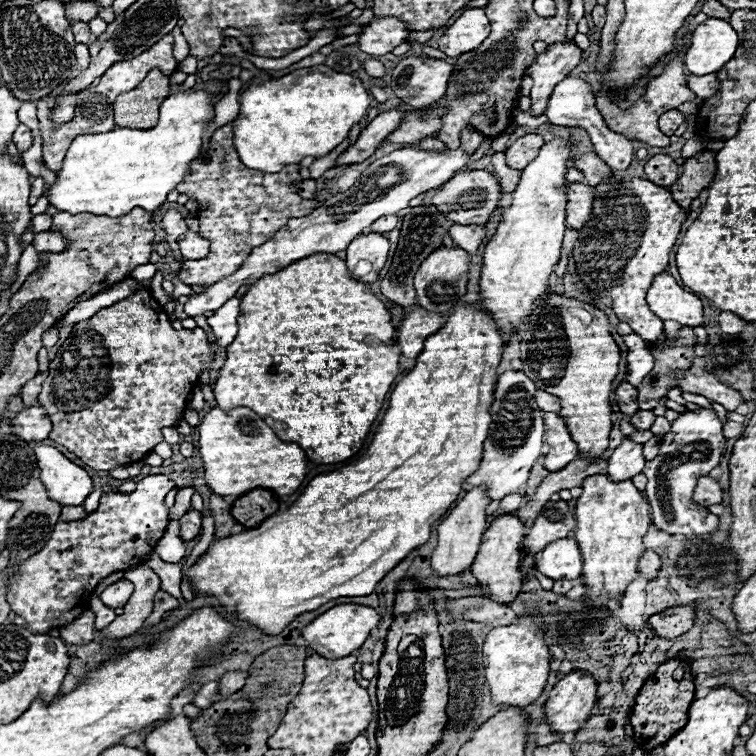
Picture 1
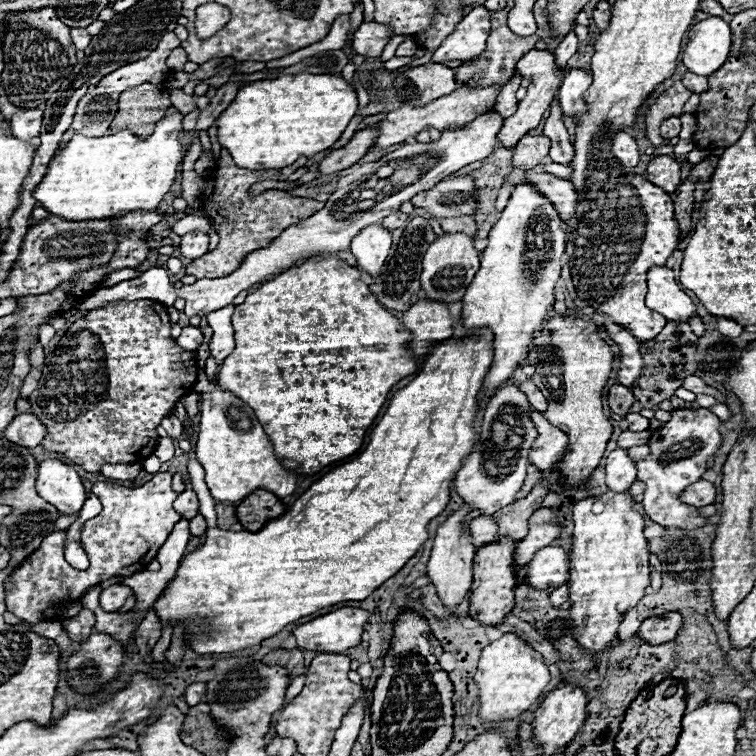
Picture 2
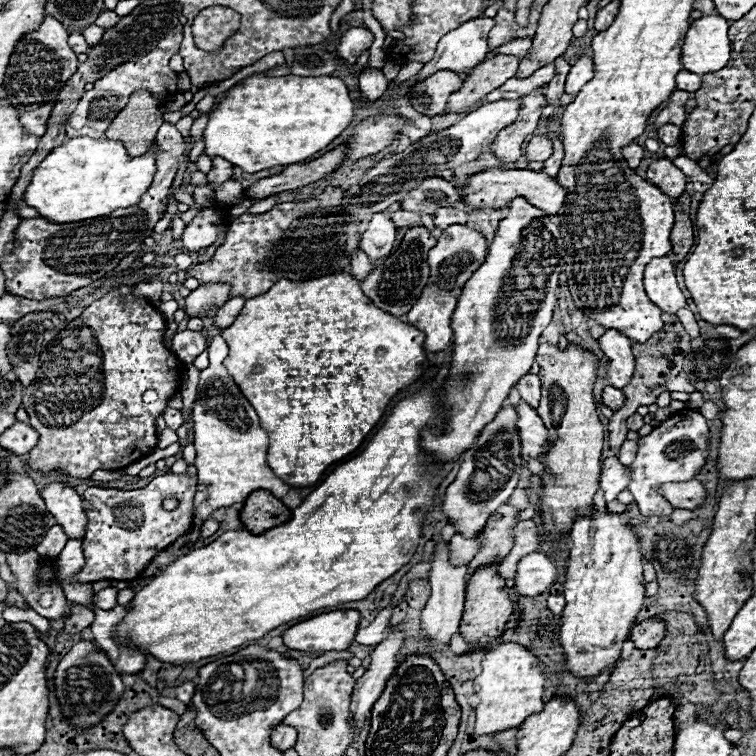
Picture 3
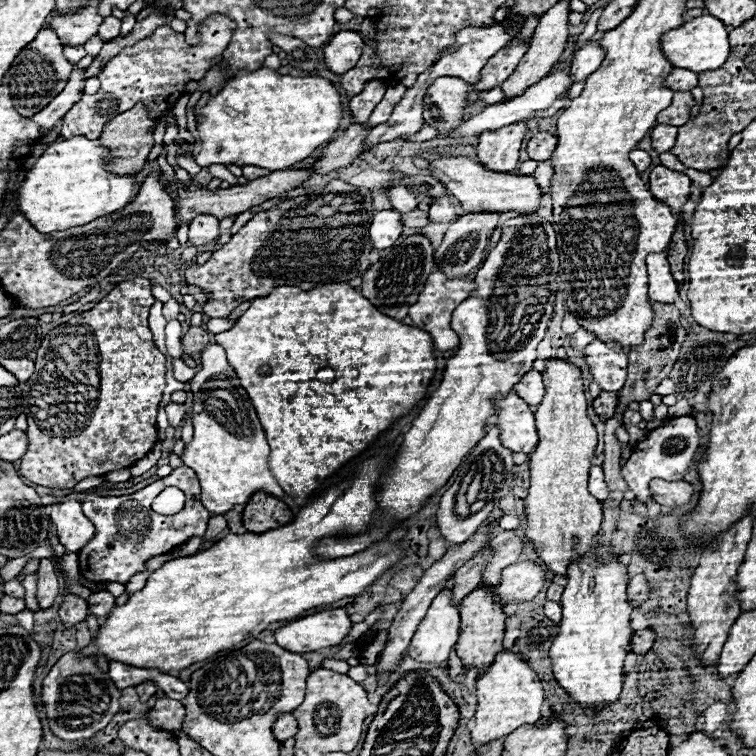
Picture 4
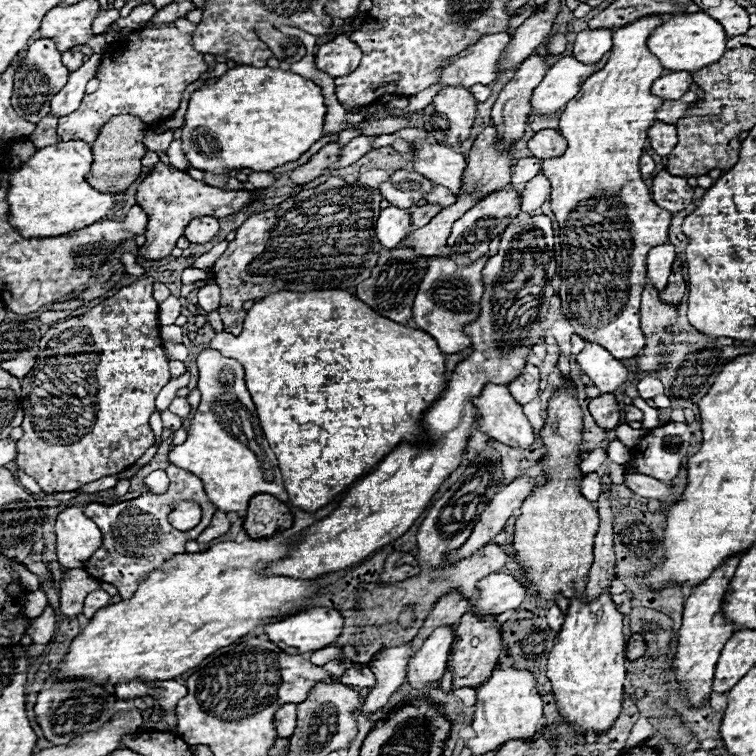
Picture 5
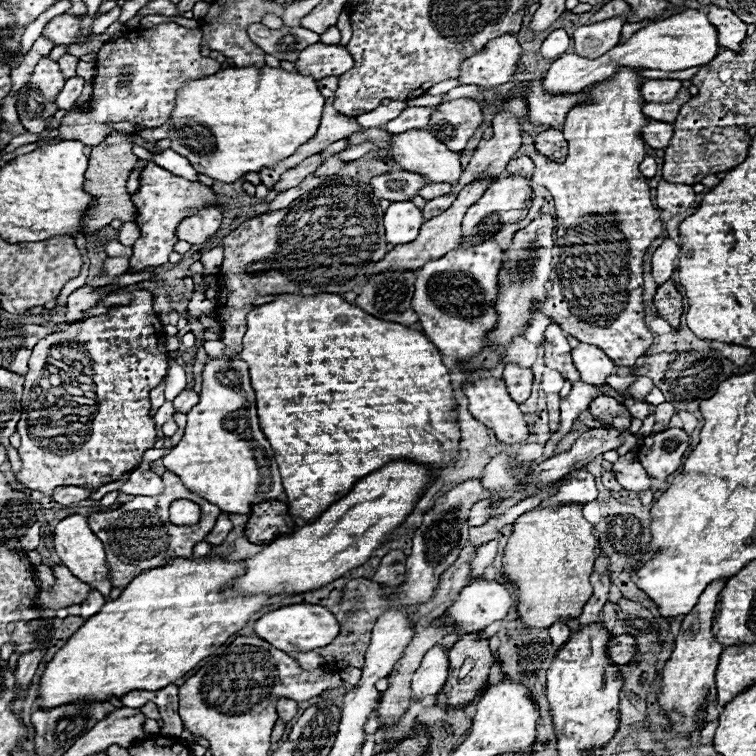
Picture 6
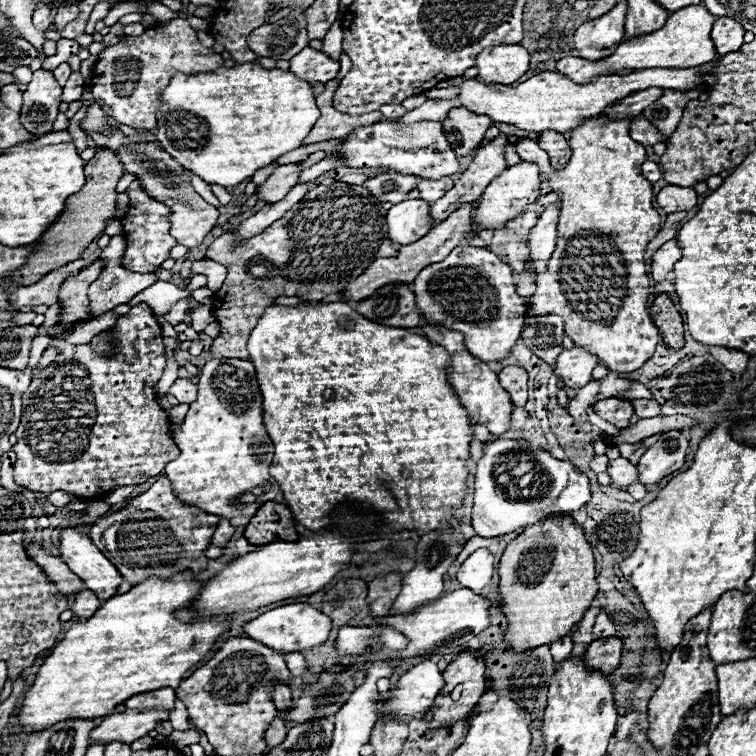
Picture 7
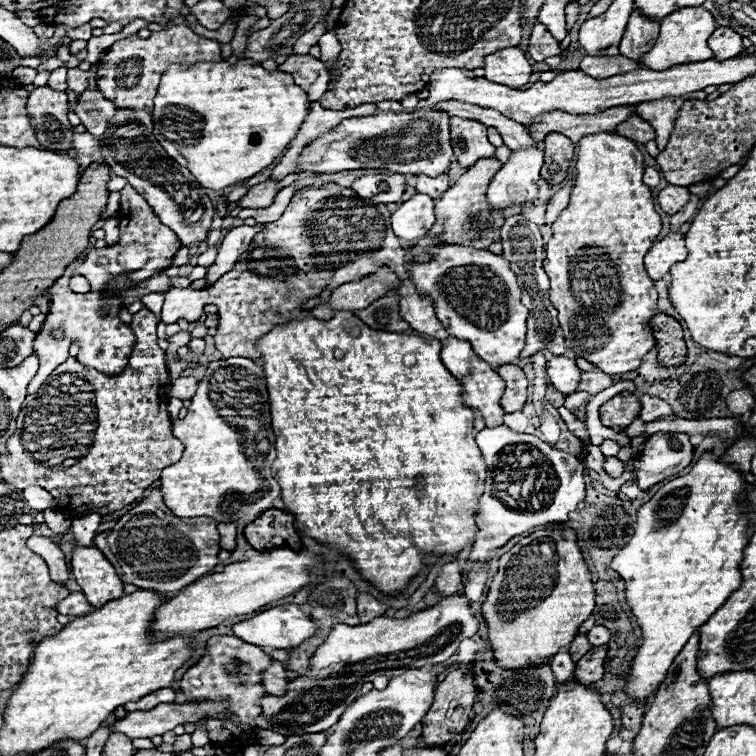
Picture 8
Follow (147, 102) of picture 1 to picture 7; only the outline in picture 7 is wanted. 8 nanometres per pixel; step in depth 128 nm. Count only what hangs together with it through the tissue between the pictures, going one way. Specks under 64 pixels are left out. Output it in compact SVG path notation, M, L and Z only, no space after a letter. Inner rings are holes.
M100 148L96 150L94 158L88 160L84 172L86 172L86 184L82 186L80 192L76 192L72 198L66 200L66 208L60 220L56 220L54 228L50 232L44 232L44 236L36 242L40 244L36 254L32 254L28 264L20 268L16 276L12 276L16 284L34 284L36 280L40 280L40 276L52 272L52 268L60 268L72 260L78 260L84 248L104 232L106 222L116 214L116 196L118 196L116 184L124 174L124 164L120 162L120 158L112 150Z

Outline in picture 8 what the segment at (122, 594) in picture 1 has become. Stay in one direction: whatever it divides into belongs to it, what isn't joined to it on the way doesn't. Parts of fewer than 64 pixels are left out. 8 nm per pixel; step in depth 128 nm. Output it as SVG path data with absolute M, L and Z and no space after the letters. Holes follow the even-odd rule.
M72 592L68 598L64 598L58 604L58 612L68 614L68 616L84 616L84 614L90 614L92 610L94 610L94 606L88 604L88 600L82 592Z

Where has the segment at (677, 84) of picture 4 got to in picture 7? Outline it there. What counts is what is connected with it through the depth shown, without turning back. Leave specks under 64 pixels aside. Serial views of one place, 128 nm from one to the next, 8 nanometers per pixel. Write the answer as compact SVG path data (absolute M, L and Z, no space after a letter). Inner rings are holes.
M648 88L644 92L634 92L634 94L622 98L620 104L616 108L612 108L612 112L616 112L616 116L638 116L644 108L648 108L662 94L664 94L662 88Z

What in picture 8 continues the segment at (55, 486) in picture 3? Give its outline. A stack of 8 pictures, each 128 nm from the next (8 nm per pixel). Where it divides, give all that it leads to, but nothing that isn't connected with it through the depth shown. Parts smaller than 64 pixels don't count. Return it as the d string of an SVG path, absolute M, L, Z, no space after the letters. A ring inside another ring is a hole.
M74 546L70 564L76 582L80 584L88 602L96 608L104 606L108 600L122 596L124 584L98 548Z

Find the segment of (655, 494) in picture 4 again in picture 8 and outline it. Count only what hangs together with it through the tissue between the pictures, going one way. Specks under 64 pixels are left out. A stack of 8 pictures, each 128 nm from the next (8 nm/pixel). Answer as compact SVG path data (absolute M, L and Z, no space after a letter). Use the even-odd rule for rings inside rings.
M608 456L604 462L604 470L606 474L610 474L612 478L620 478L624 474L624 462L618 460L616 456Z

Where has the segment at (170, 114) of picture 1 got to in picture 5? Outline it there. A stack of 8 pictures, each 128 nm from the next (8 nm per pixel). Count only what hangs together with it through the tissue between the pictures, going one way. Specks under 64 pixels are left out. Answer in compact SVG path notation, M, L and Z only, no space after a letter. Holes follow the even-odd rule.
M84 140L58 142L54 146L36 150L36 154L10 178L10 224L14 224L20 234L28 238L62 236L114 214L120 206L118 196L110 192L98 192L86 182L92 160L92 148Z

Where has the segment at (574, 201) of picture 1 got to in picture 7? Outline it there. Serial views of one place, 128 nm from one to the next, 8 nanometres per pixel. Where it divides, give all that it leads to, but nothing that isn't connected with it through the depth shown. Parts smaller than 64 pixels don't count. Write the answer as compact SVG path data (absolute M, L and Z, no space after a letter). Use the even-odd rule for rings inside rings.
M378 122L366 128L358 128L344 138L344 144L336 150L336 154L344 156L344 166L392 168L400 174L416 174L428 180L454 176L460 170L460 162L444 136L440 122L408 124L408 128L400 128L396 122Z

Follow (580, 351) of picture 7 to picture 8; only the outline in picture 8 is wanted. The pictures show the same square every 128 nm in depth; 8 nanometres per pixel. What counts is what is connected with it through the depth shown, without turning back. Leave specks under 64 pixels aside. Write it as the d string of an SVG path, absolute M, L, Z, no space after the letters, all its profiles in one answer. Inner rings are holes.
M552 356L546 364L548 378L552 386L562 394L572 394L578 388L582 370L576 366L576 358L566 356Z

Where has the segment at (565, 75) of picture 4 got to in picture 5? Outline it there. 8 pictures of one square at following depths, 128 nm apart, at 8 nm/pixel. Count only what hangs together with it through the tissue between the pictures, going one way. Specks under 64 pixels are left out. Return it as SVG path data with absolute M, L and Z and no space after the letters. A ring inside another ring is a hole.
M572 56L558 60L548 70L540 86L532 92L530 114L548 116L562 110L564 104L568 104L568 100L572 100L578 94L582 82L602 64L604 60L600 64L582 64Z

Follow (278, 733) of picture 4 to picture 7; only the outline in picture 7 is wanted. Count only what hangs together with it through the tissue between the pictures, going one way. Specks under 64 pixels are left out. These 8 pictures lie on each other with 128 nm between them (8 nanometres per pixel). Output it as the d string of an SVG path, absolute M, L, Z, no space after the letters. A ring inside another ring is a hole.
M278 684L276 686L276 692L274 692L274 704L280 712L286 712L288 706L292 704L292 692L286 684Z

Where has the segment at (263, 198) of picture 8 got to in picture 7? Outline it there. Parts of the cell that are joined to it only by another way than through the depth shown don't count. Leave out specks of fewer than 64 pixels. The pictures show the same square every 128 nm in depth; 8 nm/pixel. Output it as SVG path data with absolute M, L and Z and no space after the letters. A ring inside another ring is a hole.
M282 164L280 168L276 168L276 172L272 172L268 184L262 184L256 190L258 198L266 202L282 200L294 188L298 178L300 178L300 164Z

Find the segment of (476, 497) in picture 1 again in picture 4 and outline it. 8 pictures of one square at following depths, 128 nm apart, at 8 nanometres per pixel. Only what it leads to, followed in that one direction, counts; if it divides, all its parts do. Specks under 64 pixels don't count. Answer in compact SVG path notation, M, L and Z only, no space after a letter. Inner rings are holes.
M444 588L430 604L424 620L420 622L412 644L410 656L418 662L444 662L450 650L458 642L460 632L460 612L452 604L452 590Z

